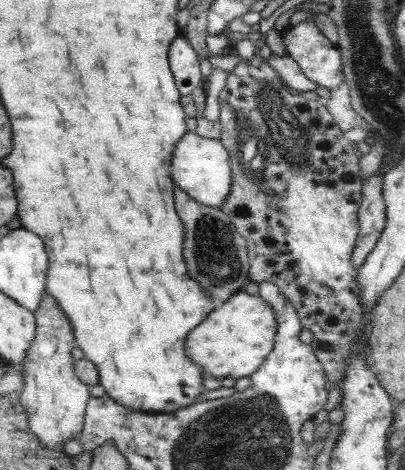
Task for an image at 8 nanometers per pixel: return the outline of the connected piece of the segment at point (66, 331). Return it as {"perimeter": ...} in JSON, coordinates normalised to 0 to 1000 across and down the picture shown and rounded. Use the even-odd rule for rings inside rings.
{"perimeter":[[[109,628],[84,666],[86,721],[69,743],[57,777],[57,817],[47,832],[47,860],[67,881],[77,921],[96,932],[106,951],[138,951],[168,934],[195,928],[210,891],[207,866],[222,849],[220,826],[185,800],[175,743],[183,738],[183,702],[143,643]]]}

